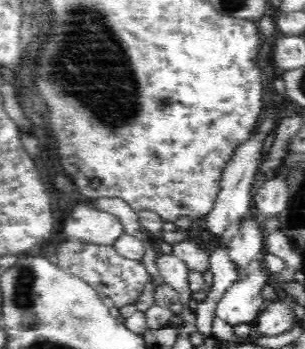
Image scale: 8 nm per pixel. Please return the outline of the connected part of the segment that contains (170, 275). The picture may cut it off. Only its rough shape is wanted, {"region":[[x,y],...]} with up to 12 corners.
{"region":[[173,252],[157,256],[159,278],[182,294],[195,300],[187,285],[189,268]]}

